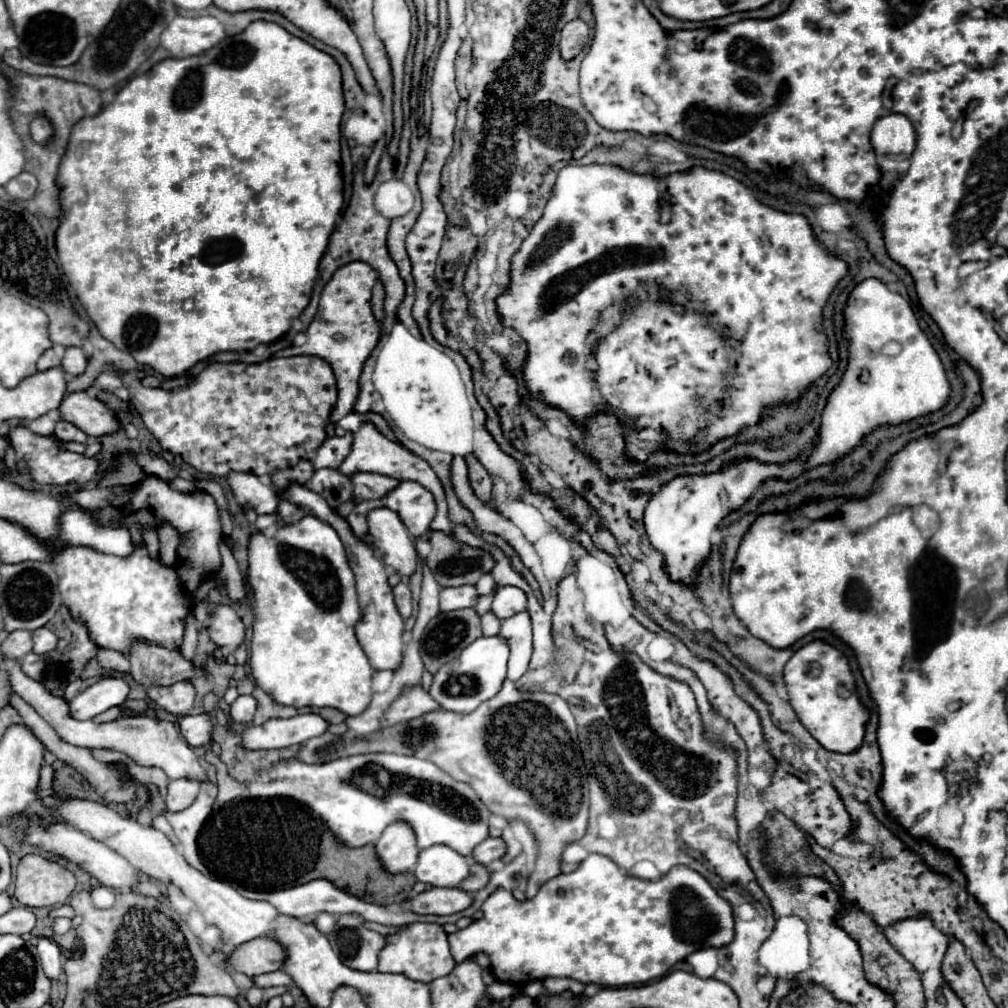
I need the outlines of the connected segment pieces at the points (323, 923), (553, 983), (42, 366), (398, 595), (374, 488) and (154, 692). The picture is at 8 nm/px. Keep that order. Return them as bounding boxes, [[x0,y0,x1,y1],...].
[[315,912,337,936],[543,978,585,994],[37,348,61,370],[393,582,411,618],[349,472,399,504],[147,680,195,716]]

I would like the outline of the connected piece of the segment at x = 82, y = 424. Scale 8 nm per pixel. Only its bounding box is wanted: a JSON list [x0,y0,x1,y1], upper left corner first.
[59,392,119,436]

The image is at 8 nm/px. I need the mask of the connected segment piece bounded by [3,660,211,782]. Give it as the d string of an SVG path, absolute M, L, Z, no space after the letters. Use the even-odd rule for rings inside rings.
M7 660L3 664L3 668L11 674L13 692L19 694L43 720L47 720L65 742L75 744L75 746L85 746L85 748L119 750L141 766L161 768L169 778L187 778L187 780L197 780L197 782L211 780L209 774L201 768L193 748L179 734L179 728L175 724L161 722L157 718L143 718L143 716L125 716L125 718L117 718L117 720L105 722L105 724L95 724L91 720L75 720L75 718L71 718L71 714L67 710L69 704L59 696L55 698L49 690L43 690L43 686L39 686L39 682L31 682L31 678L27 678L21 672L19 662Z

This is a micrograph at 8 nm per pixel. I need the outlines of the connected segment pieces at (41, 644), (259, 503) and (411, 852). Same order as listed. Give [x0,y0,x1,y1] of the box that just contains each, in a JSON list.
[[31,628,57,654],[227,472,279,514],[375,822,419,874]]

